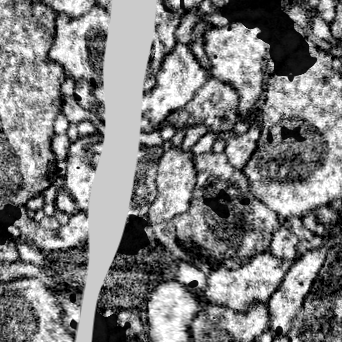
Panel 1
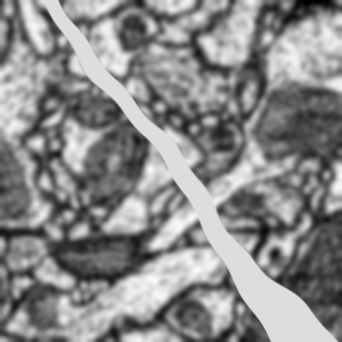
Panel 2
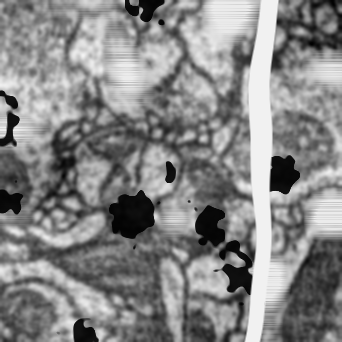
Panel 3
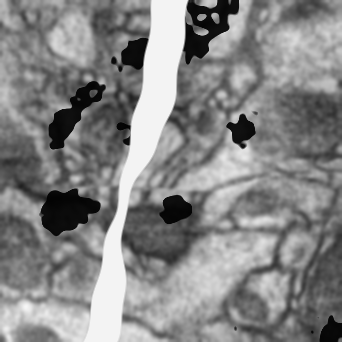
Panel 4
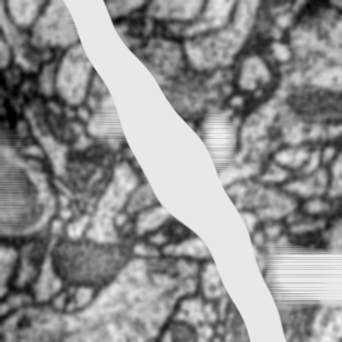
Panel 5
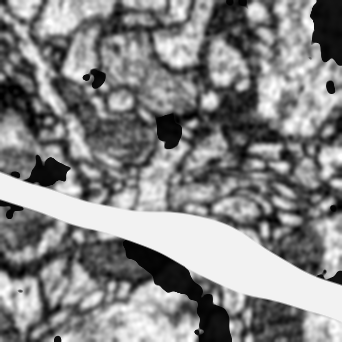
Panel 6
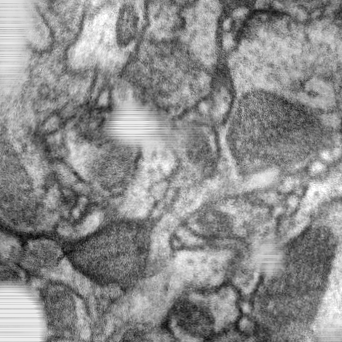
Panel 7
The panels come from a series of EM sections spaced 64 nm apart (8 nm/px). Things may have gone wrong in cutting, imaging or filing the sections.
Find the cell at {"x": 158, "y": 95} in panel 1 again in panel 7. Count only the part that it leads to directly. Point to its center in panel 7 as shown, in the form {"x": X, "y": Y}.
{"x": 161, "y": 20}

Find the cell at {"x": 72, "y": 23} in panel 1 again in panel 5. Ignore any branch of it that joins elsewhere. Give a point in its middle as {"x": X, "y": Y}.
{"x": 74, "y": 76}

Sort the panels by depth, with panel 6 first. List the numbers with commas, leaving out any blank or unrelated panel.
6, 5, 4, 2, 7, 3, 1

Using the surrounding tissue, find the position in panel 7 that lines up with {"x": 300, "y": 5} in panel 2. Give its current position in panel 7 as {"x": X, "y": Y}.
{"x": 254, "y": 14}

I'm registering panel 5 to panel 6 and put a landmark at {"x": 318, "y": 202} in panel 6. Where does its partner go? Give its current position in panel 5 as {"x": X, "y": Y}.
{"x": 324, "y": 217}

